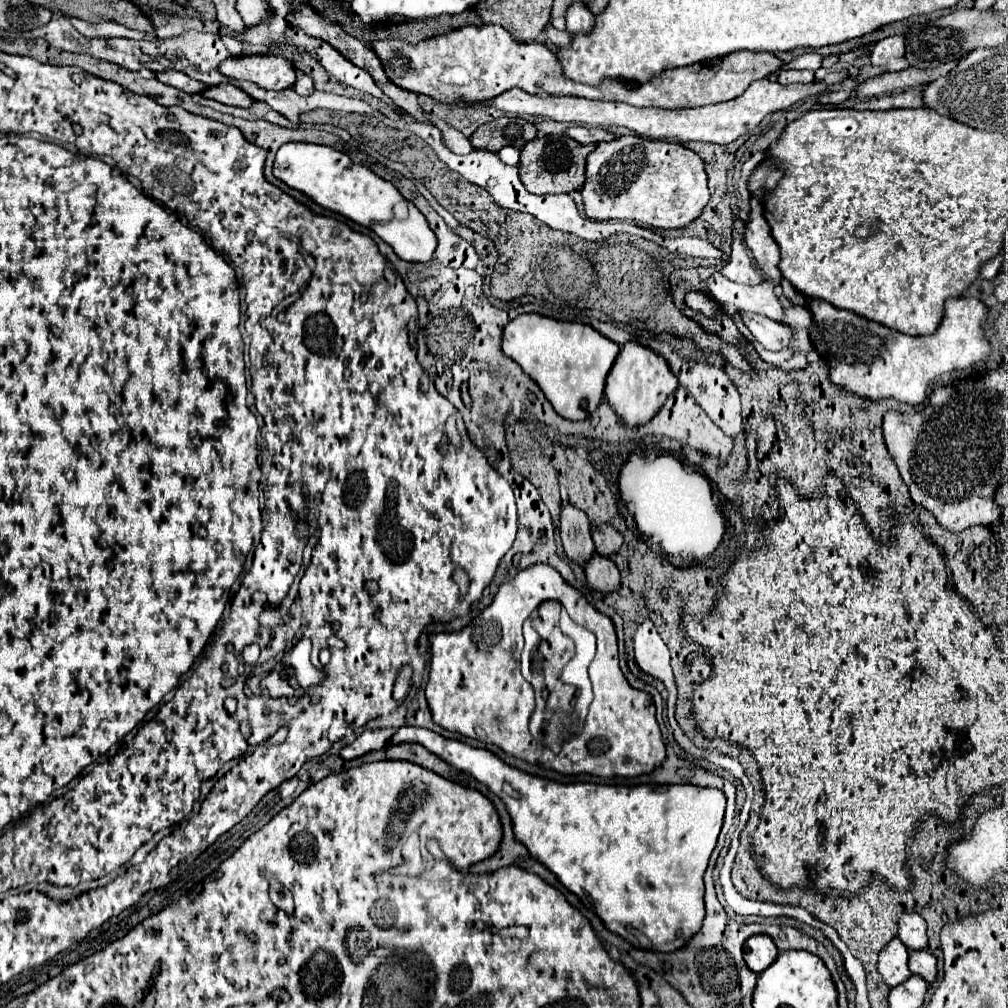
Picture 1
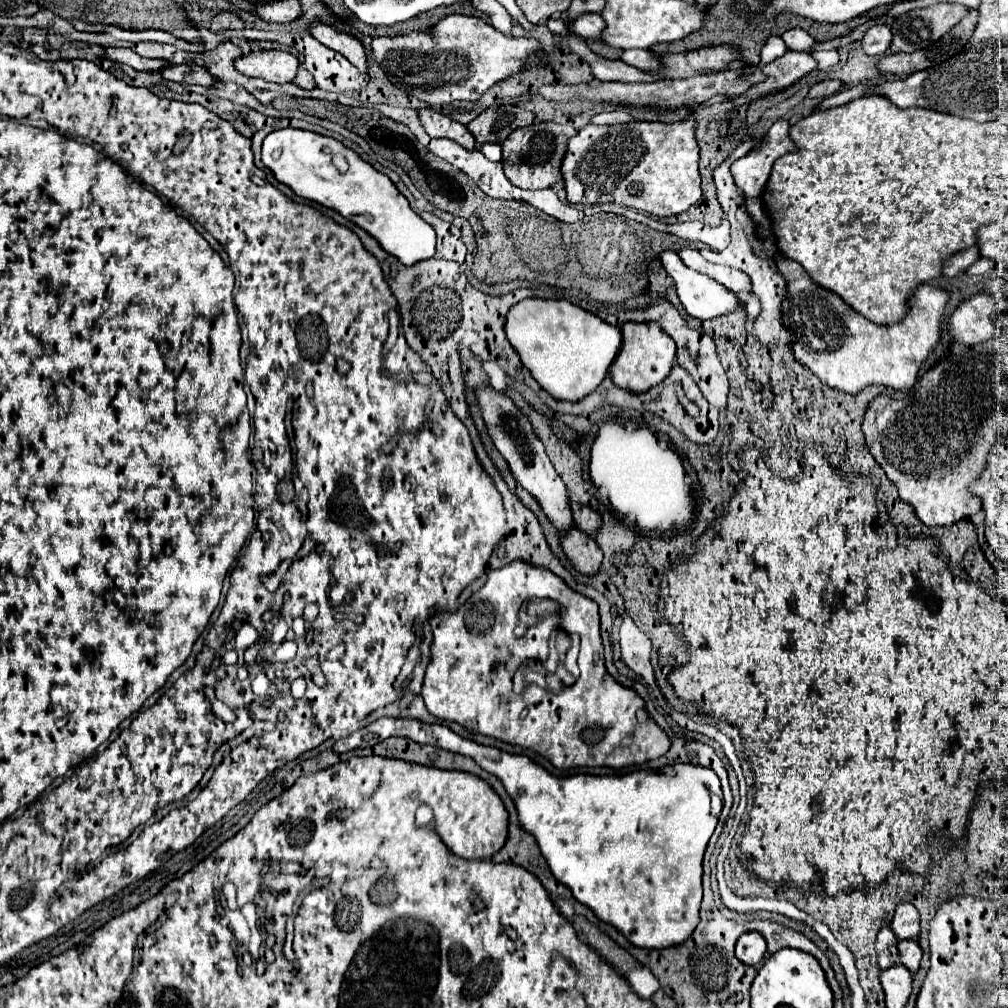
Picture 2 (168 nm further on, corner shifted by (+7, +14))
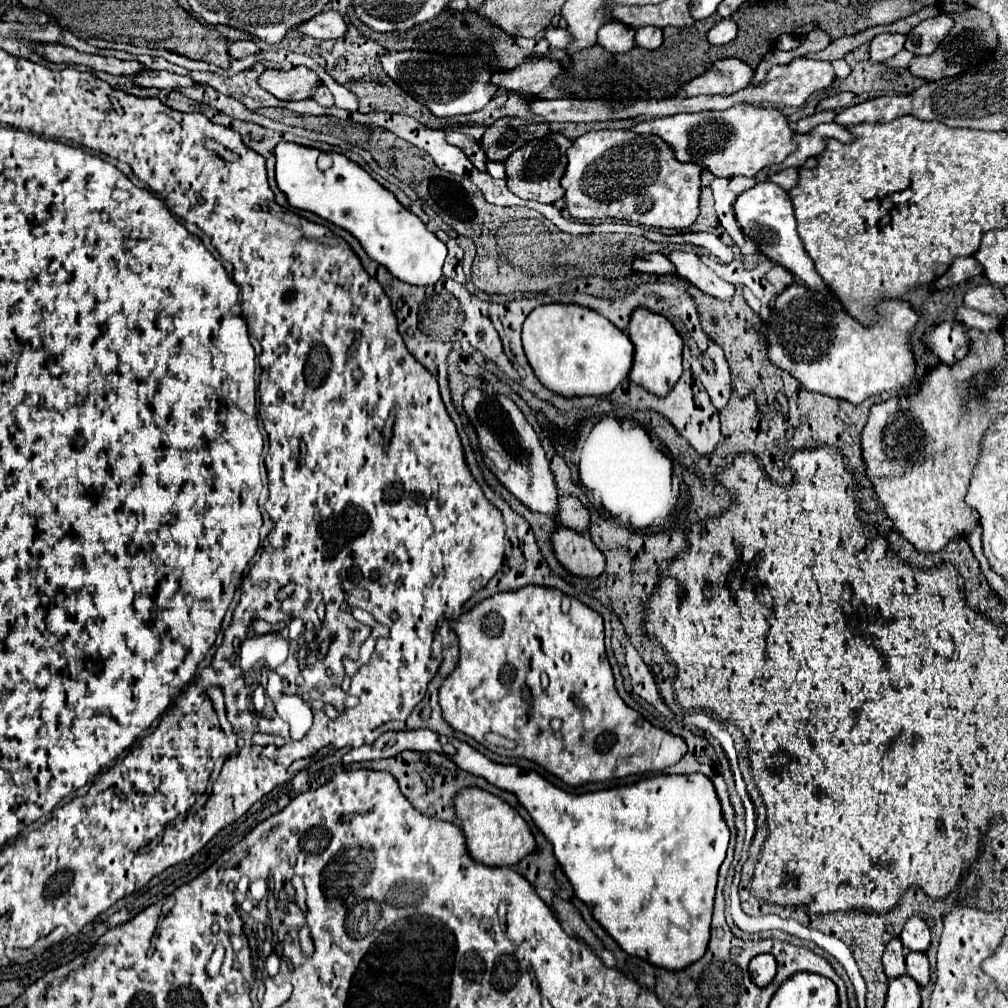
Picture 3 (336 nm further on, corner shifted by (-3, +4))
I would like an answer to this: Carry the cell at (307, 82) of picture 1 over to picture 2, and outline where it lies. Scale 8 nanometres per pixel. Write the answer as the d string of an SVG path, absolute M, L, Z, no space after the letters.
M305 68L299 70L299 74L295 78L295 84L301 86L301 88L305 88L305 90L313 90L315 88L315 80L313 80L313 76Z

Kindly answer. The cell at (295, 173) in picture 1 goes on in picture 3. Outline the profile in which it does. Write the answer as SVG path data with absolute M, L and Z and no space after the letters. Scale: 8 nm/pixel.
M295 142L277 144L275 178L289 204L299 210L309 210L323 220L349 230L361 242L365 252L399 280L413 286L435 284L441 278L447 246L433 232L429 232L425 224L395 198L393 192L373 180L359 164L333 152L333 166L329 170L319 170L317 156L317 148Z

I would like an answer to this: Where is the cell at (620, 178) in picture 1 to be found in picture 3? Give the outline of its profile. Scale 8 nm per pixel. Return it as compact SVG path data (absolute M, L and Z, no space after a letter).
M591 130L579 136L567 150L567 170L561 180L565 188L567 210L573 218L617 218L649 228L689 228L699 216L701 202L701 166L681 164L673 156L673 148L653 134L635 134L629 130Z

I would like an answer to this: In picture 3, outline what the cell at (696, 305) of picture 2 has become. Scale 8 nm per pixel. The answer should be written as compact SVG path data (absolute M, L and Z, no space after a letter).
M645 254L633 262L633 270L649 274L677 274L677 268L665 254Z

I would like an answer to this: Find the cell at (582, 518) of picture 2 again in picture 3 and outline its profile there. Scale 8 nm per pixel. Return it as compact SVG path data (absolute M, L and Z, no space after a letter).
M559 496L559 522L571 530L577 530L579 534L587 534L589 532L589 524L591 524L591 514L589 510L575 498L575 496Z

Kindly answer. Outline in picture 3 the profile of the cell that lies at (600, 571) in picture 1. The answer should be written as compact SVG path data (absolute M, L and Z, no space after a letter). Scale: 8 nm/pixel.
M557 526L553 534L553 546L557 560L575 576L599 578L605 570L605 556L591 542L589 536Z

